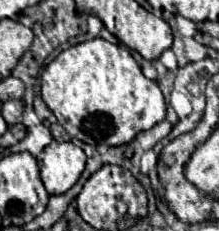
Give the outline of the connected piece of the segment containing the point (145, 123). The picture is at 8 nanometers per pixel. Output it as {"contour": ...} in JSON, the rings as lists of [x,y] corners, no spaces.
{"contour":[[[91,39],[61,51],[41,75],[41,97],[57,117],[57,123],[75,139],[89,145],[127,145],[137,133],[151,129],[165,119],[165,99],[155,81],[141,73],[125,45],[113,45],[105,39]]]}

